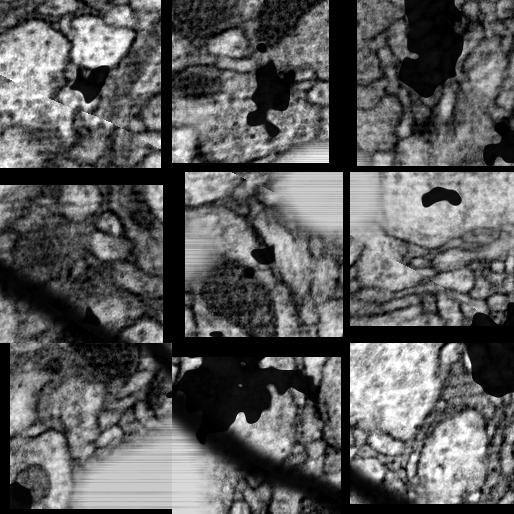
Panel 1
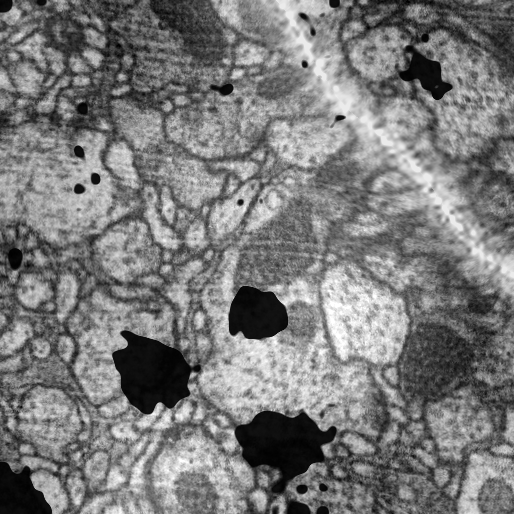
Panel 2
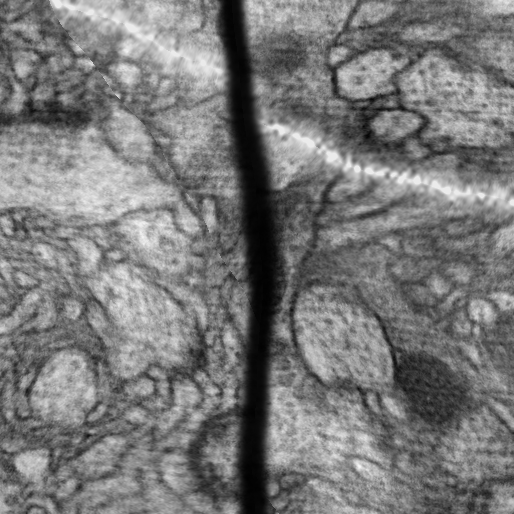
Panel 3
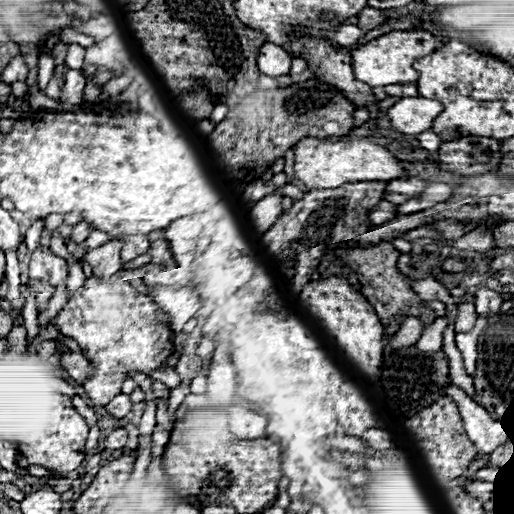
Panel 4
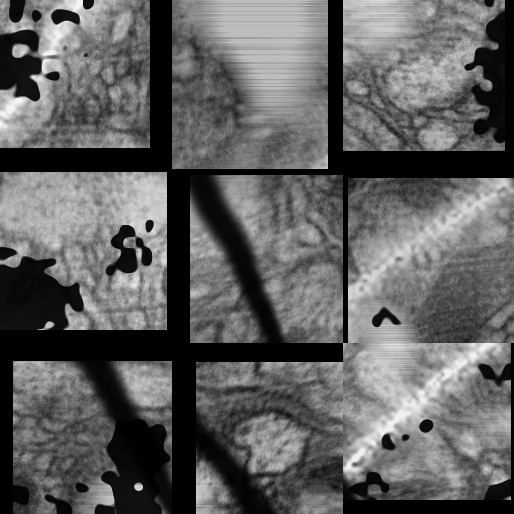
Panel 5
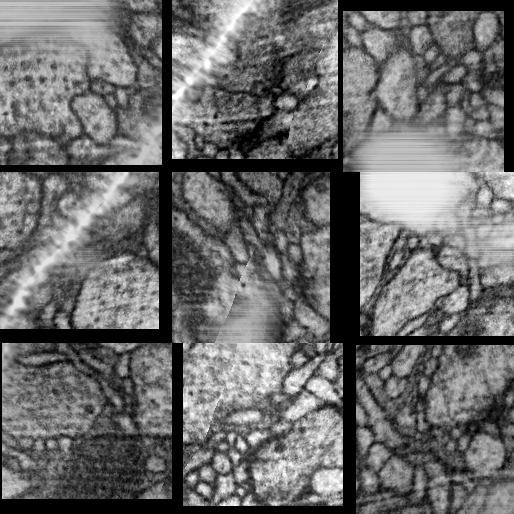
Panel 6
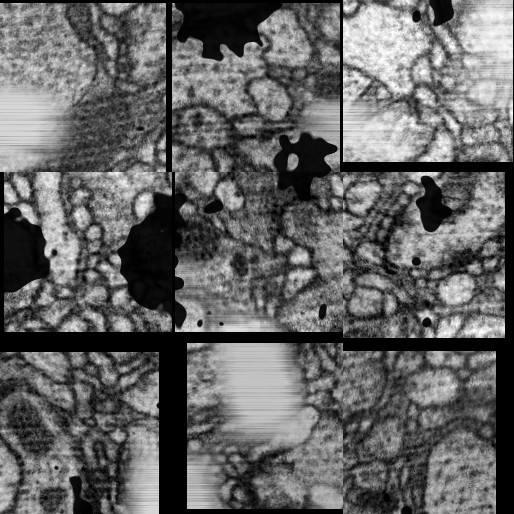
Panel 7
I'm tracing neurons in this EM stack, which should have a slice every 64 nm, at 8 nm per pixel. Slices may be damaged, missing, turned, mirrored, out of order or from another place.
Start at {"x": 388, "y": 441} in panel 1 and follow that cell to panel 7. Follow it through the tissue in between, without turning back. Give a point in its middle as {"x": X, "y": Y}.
{"x": 345, "y": 221}

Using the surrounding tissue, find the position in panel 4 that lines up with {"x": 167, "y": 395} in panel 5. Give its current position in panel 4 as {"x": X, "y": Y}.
{"x": 311, "y": 175}

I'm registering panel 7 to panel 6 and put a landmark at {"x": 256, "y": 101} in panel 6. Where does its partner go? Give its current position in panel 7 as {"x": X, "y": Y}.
{"x": 272, "y": 253}

